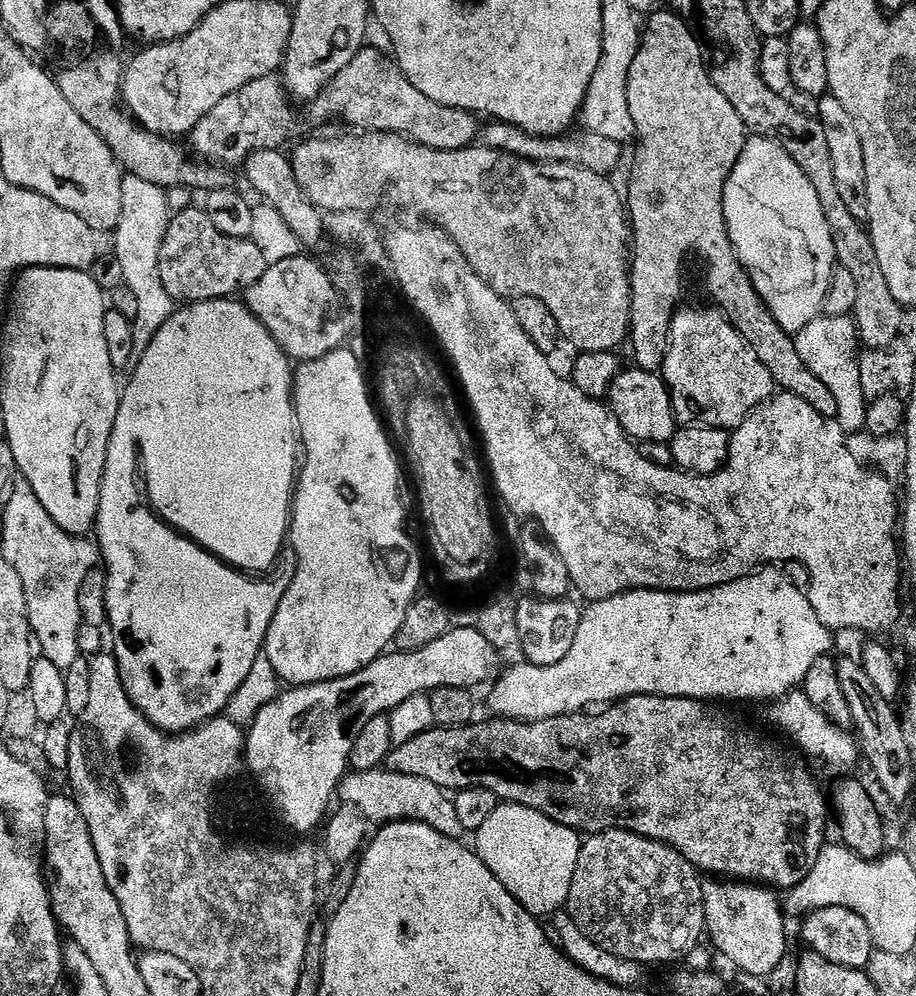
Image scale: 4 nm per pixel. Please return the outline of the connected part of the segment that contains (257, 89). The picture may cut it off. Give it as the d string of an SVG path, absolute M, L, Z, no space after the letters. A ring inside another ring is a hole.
M275 75L263 76L234 90L234 94L226 94L226 98L222 98L222 102L192 129L190 141L196 147L195 155L201 161L217 166L240 166L258 150L283 149L288 140L291 106L283 83Z

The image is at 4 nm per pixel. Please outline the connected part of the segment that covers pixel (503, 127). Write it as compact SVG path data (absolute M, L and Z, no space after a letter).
M495 121L481 127L480 133L477 136L477 143L479 147L510 153L511 156L521 157L523 160L570 164L590 170L591 173L598 174L599 176L609 177L613 175L612 172L619 166L622 160L623 145L593 132L585 132L583 130L577 132L578 134L571 133L563 136L539 137L526 135L518 127Z

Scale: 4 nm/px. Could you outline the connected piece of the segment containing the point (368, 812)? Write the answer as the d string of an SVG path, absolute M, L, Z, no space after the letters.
M387 768L346 774L337 788L337 797L343 805L359 809L369 823L383 826L402 820L417 821L438 831L444 837L461 841L466 834L449 793L426 778L398 774Z

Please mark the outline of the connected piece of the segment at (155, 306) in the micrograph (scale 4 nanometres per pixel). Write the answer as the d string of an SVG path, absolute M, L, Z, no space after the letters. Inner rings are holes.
M124 176L122 182L122 218L116 227L114 239L116 249L114 255L122 266L124 283L127 290L136 298L136 316L132 341L134 342L133 361L140 360L146 354L146 346L154 338L158 330L170 319L174 311L174 301L162 286L160 277L160 251L166 238L170 211L167 204L167 191L150 182L142 182L137 176Z

